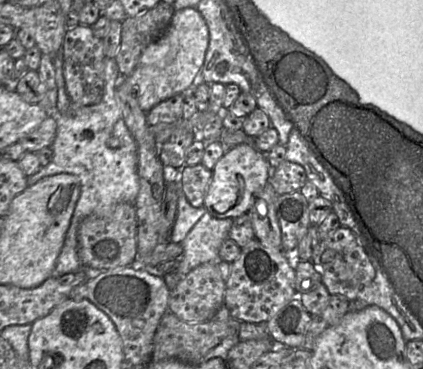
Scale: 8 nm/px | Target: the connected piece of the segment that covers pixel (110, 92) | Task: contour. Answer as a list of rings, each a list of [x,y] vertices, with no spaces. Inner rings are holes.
[[[105,57],[104,90],[101,100],[92,105],[71,103],[66,110],[57,113],[56,136],[50,146],[53,151],[52,160],[47,165],[41,166],[35,174],[27,177],[28,186],[47,176],[60,173],[75,175],[80,181],[79,198],[54,268],[54,275],[57,277],[81,269],[93,274],[93,271],[83,267],[79,258],[77,231],[80,223],[91,215],[109,215],[111,207],[116,203],[134,204],[139,192],[136,143],[134,141],[126,145],[124,134],[116,129],[116,125],[122,118],[120,99],[117,93],[122,78],[115,59]],[[111,136],[116,136],[120,140],[120,147],[111,148],[107,145]]]

